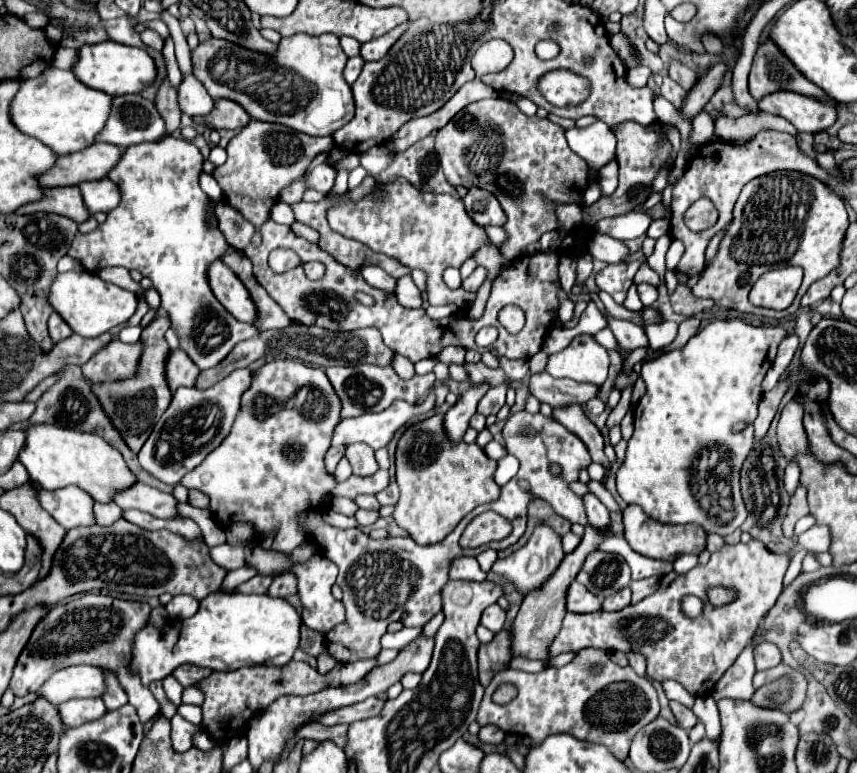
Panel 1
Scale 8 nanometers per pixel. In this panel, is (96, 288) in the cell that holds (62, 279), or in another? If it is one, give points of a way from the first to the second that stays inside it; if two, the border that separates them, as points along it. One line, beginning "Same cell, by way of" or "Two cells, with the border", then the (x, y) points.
Same cell, by way of (79, 284)

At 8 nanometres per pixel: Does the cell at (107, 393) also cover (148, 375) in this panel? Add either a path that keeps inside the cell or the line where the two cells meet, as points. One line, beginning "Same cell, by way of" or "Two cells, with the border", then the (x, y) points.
Same cell, by way of (128, 392)

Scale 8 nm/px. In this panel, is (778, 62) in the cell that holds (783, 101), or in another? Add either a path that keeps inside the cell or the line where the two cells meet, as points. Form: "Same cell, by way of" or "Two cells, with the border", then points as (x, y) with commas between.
Two cells, with the border (758, 101), (775, 92), (789, 91), (813, 97), (825, 104), (833, 105), (836, 109)

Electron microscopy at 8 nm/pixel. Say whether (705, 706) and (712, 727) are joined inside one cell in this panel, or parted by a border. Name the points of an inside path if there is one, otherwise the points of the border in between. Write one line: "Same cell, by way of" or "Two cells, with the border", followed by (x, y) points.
Same cell, by way of (711, 715)

